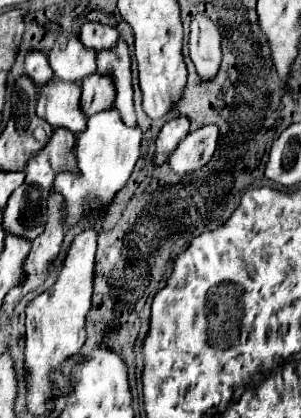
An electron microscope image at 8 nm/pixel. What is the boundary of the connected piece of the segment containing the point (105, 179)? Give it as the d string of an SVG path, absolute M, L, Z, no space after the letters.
M108 109L106 113L100 113L88 119L86 131L82 131L82 135L76 137L76 145L74 145L74 153L78 157L78 169L82 177L76 179L76 177L70 177L70 173L60 173L58 181L54 183L54 187L58 189L56 193L64 199L62 223L66 229L72 229L86 221L94 223L108 213L108 207L114 195L126 185L134 169L134 163L140 153L140 141L142 141L140 127L130 129L122 125L122 119L118 117L116 109Z

